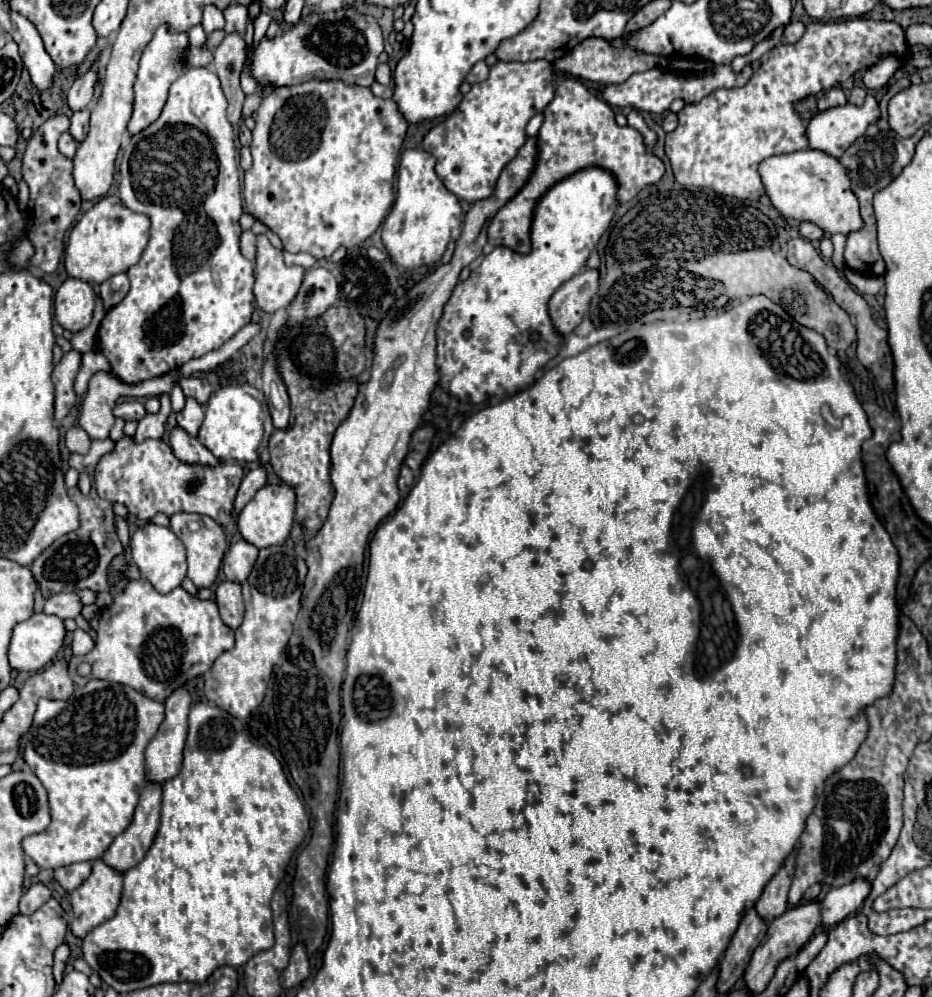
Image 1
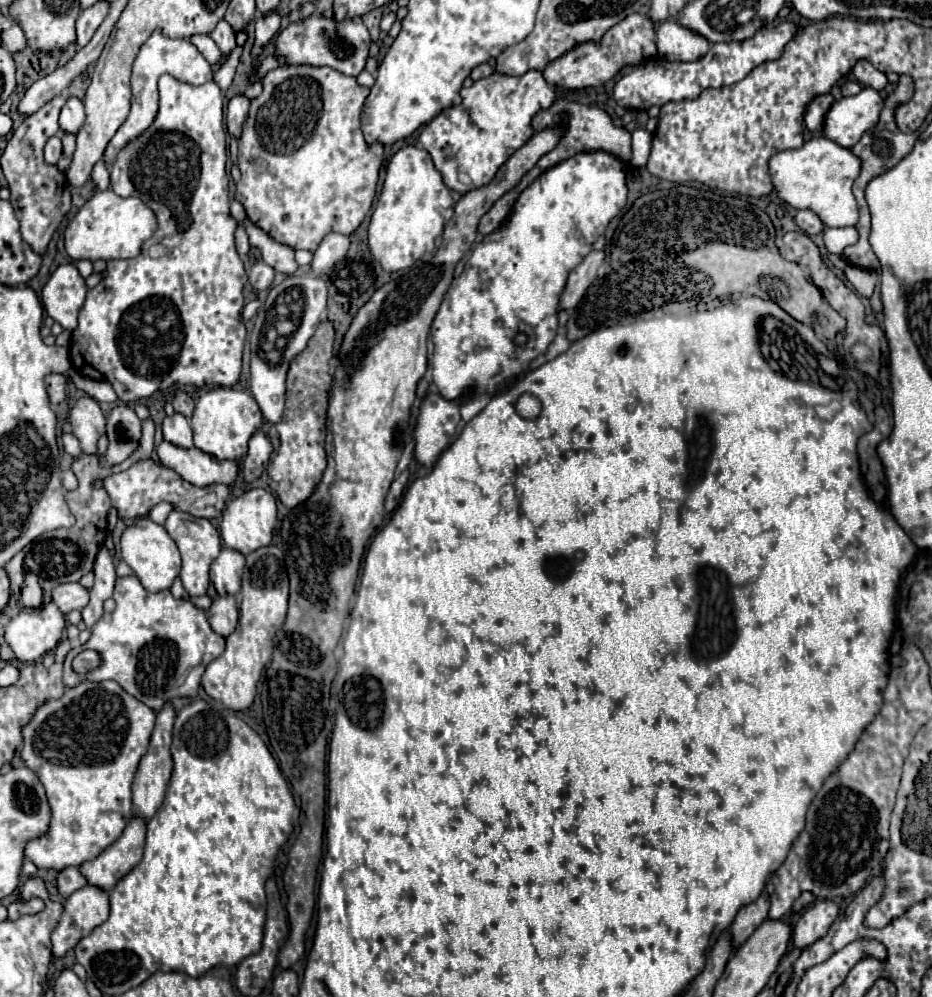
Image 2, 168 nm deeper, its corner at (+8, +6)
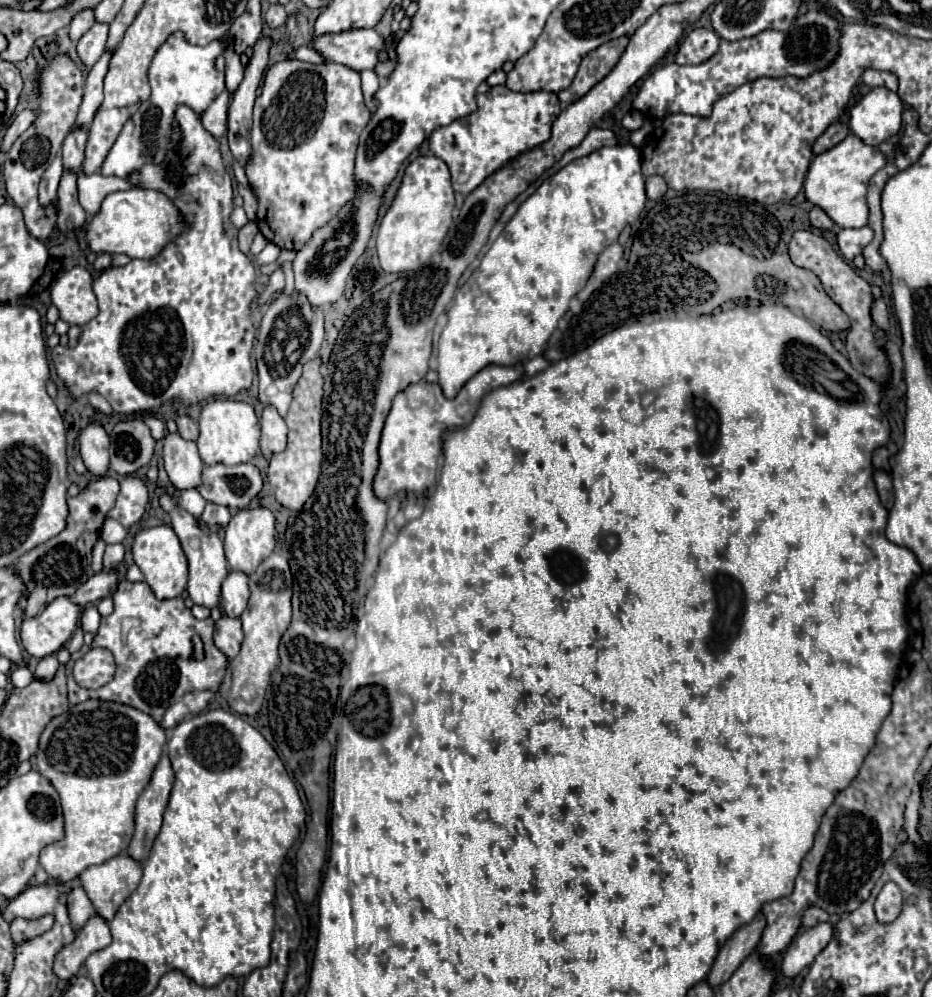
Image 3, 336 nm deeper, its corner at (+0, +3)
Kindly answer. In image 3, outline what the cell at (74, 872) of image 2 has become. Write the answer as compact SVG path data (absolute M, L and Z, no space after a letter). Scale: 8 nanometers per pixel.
M74 888L68 894L68 914L70 914L70 924L72 930L78 934L78 930L96 914L90 898L82 888Z

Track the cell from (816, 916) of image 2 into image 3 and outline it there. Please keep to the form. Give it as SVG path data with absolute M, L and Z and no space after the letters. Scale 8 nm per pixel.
M830 922L818 924L806 932L802 932L800 936L796 936L782 958L782 964L780 964L782 974L786 978L794 978L796 974L800 974L826 948L830 938L832 938L832 924Z

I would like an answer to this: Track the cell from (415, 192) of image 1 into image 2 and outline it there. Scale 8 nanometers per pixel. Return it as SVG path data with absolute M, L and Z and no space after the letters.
M402 147L388 163L386 167L386 179L384 179L384 187L380 193L380 199L376 203L376 209L372 213L370 219L370 227L368 227L368 245L370 251L374 255L374 259L386 269L386 271L400 271L410 267L414 261L418 261L424 253L434 251L434 241L436 237L444 231L444 219L442 213L444 209L452 207L454 199L450 195L450 189L442 183L440 173L436 171L430 155L420 149L420 147Z

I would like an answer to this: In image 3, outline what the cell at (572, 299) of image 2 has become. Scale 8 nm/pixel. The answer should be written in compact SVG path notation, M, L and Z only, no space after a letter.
M618 242L612 244L612 246L608 246L608 248L600 254L600 258L598 258L598 262L596 262L596 270L592 272L590 280L586 282L586 286L578 292L578 300L580 300L580 302L588 300L590 294L592 294L594 290L598 290L598 288L602 286L602 282L608 280L608 278L618 270L618 262L620 262L622 256L624 256L624 248L622 248Z

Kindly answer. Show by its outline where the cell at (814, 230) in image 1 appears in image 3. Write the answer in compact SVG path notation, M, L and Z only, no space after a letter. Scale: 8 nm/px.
M814 206L810 210L810 222L812 222L814 228L822 228L822 230L830 230L834 226L832 218L822 208L818 208L818 206Z

